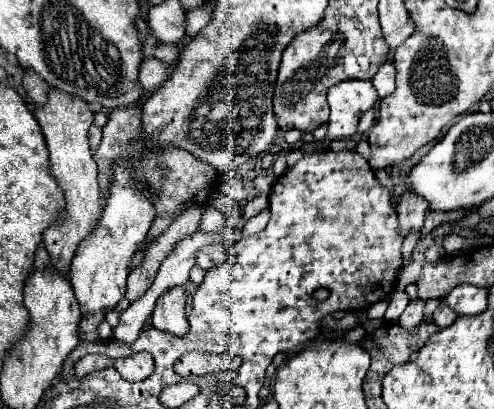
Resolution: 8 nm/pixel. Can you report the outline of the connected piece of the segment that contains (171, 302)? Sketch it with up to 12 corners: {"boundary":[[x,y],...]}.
{"boundary":[[185,290],[160,296],[151,319],[155,328],[183,338]]}

